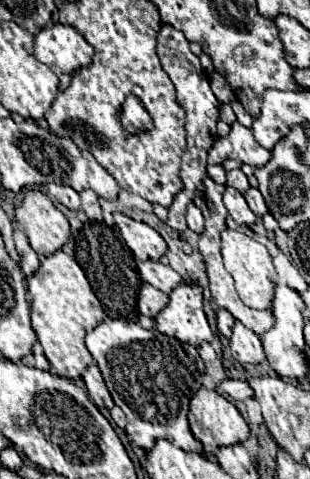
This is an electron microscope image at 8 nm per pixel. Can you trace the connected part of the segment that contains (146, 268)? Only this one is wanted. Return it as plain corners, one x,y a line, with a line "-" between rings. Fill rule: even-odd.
152,260
140,262
138,272
144,282
156,286
158,290
162,290
166,294
170,294
176,286
180,286
184,282
184,278
178,272
174,272
170,266
164,266
164,264
152,262

